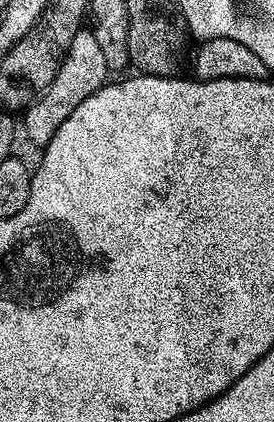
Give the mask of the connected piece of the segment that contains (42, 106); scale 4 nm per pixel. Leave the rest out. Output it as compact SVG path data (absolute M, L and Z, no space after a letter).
M82 30L71 38L69 52L65 60L59 66L55 78L51 82L48 91L44 93L43 98L38 98L29 105L25 116L25 132L34 140L38 146L49 144L54 137L55 130L63 126L67 114L83 102L91 94L95 94L99 89L104 88L110 75L107 61L103 58L103 49L99 47L99 41L95 39L92 30Z

